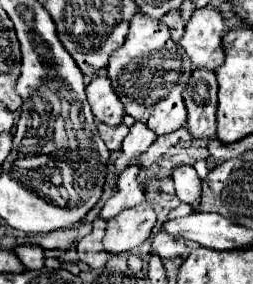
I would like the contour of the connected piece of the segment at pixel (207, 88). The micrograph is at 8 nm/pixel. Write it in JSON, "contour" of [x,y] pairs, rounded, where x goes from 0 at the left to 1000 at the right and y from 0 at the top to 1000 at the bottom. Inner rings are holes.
{"contour":[[[771,243],[731,299],[723,356],[739,377],[739,454],[763,482],[850,482],[858,398],[858,271],[850,250]]]}

